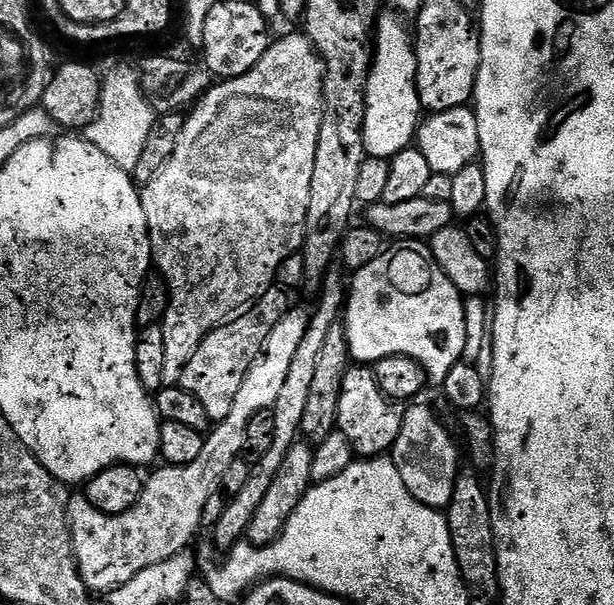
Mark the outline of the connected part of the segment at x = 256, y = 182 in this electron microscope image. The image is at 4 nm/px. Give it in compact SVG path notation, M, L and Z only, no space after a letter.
M304 33L289 34L286 38L270 41L267 52L247 72L238 78L226 78L209 87L209 90L188 111L189 119L176 131L176 142L171 158L163 164L163 168L155 174L155 178L140 187L143 216L147 216L149 239L153 249L152 265L169 285L169 303L165 318L159 323L163 328L165 341L165 367L163 380L166 386L178 385L181 381L181 369L195 356L195 348L203 344L203 340L216 326L234 317L242 308L257 301L257 297L274 285L279 264L287 260L289 254L296 254L305 239L307 224L307 203L311 200L311 176L315 173L315 148L319 148L319 128L323 128L323 112L325 111L325 64L317 52L313 42Z

